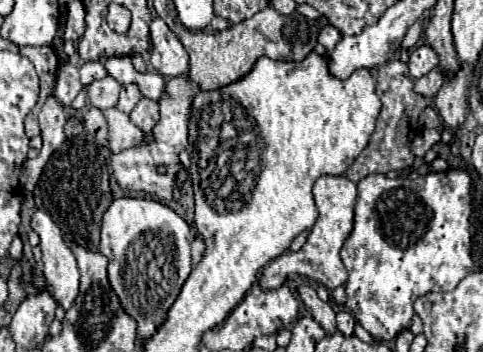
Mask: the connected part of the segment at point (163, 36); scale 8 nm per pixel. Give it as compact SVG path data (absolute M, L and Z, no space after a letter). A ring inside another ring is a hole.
M156 17L150 23L150 37L152 37L150 65L164 77L184 75L188 71L188 53L160 17Z

